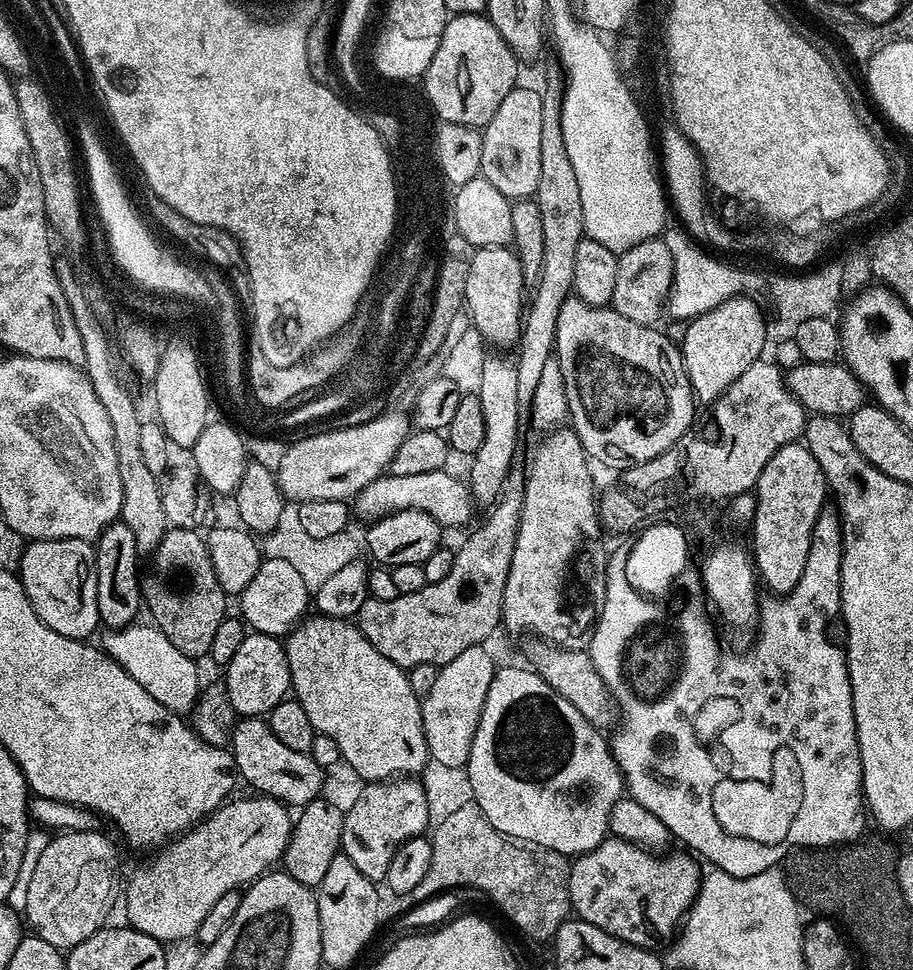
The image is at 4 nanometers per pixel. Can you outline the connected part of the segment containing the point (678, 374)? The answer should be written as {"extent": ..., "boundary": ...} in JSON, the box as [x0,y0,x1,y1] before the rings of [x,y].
{"extent":[554,298,698,470],"boundary":[[[569,298],[558,310],[558,330],[556,331],[556,350],[554,359],[560,363],[562,378],[566,386],[566,398],[568,399],[568,415],[570,417],[570,427],[578,434],[585,452],[593,461],[600,464],[609,464],[610,467],[620,470],[625,467],[626,462],[641,464],[650,458],[658,458],[666,450],[670,450],[681,440],[689,435],[688,427],[692,424],[692,419],[696,416],[698,401],[692,394],[692,387],[688,381],[688,375],[684,369],[684,353],[679,347],[672,345],[672,340],[668,336],[663,336],[656,326],[641,326],[638,322],[630,322],[630,318],[622,318],[611,306],[595,308],[586,302],[575,298]]]}

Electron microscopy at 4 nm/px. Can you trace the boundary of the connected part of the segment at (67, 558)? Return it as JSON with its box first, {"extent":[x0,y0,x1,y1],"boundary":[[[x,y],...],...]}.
{"extent":[18,540,101,641],"boundary":[[[34,540],[25,547],[18,575],[26,590],[26,598],[30,598],[30,606],[42,618],[42,622],[50,630],[62,634],[66,638],[87,641],[95,628],[101,627],[98,614],[98,586],[96,585],[96,553],[93,545],[87,540]]]}

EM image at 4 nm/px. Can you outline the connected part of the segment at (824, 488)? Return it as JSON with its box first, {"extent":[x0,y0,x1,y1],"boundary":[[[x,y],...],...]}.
{"extent":[750,443,829,594],"boundary":[[[803,443],[784,444],[758,478],[754,489],[756,513],[750,521],[752,544],[750,555],[759,579],[769,588],[769,593],[783,594],[798,586],[802,570],[806,570],[806,558],[810,554],[812,531],[820,513],[825,511],[824,499],[829,499],[828,480],[822,474],[822,466]]]}

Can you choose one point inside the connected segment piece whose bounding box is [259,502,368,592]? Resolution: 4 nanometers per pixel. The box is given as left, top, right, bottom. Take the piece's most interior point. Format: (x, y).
(315, 559)

